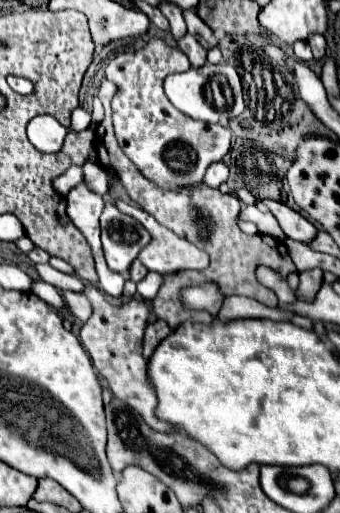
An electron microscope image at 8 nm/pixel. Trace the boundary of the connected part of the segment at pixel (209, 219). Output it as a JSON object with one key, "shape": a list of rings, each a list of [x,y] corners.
{"shape":[[[104,80],[97,94],[103,103],[105,115],[103,123],[95,131],[95,151],[99,151],[99,159],[101,159],[103,167],[109,169],[113,175],[117,175],[117,179],[125,185],[125,189],[127,189],[127,193],[129,193],[133,203],[137,203],[143,211],[153,215],[163,227],[175,231],[175,235],[179,235],[179,237],[191,241],[193,245],[201,247],[211,257],[211,265],[205,271],[181,271],[181,273],[175,273],[175,275],[165,275],[165,283],[161,285],[157,297],[153,299],[153,313],[159,319],[165,319],[171,329],[175,329],[177,325],[181,325],[185,321],[207,323],[209,315],[205,315],[203,311],[187,309],[185,305],[181,305],[181,297],[179,297],[183,287],[203,285],[203,283],[217,285],[219,291],[225,297],[229,297],[229,295],[245,295],[245,297],[251,297],[255,301],[265,303],[267,307],[275,307],[277,305],[275,293],[257,281],[255,269],[259,265],[267,265],[267,267],[275,269],[277,273],[281,273],[283,277],[287,277],[289,273],[295,273],[297,269],[293,267],[293,261],[291,261],[291,257],[287,253],[285,243],[281,243],[279,239],[273,239],[269,235],[253,235],[253,237],[245,235],[237,227],[237,221],[235,221],[241,203],[233,195],[223,195],[219,189],[209,189],[203,183],[193,187],[193,189],[189,189],[189,191],[179,191],[179,193],[161,191],[157,185],[149,183],[137,171],[137,167],[133,167],[133,163],[127,159],[127,155],[123,155],[123,151],[121,151],[117,139],[115,139],[111,101],[116,91],[117,88],[111,81]]]}

